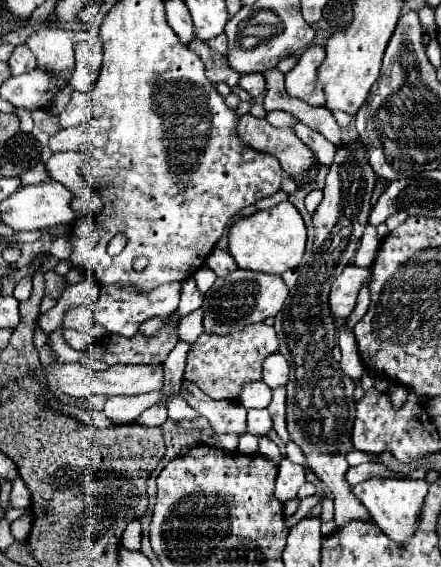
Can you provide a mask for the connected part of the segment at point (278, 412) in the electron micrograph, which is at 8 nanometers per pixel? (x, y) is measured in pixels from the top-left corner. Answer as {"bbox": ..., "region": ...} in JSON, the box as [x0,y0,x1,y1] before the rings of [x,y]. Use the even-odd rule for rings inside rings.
{"bbox":[269,387,289,443],"region":[[[277,387],[273,391],[273,399],[269,403],[269,413],[273,417],[273,429],[277,431],[279,439],[283,443],[289,441],[289,433],[287,433],[287,427],[285,427],[285,387]]]}

